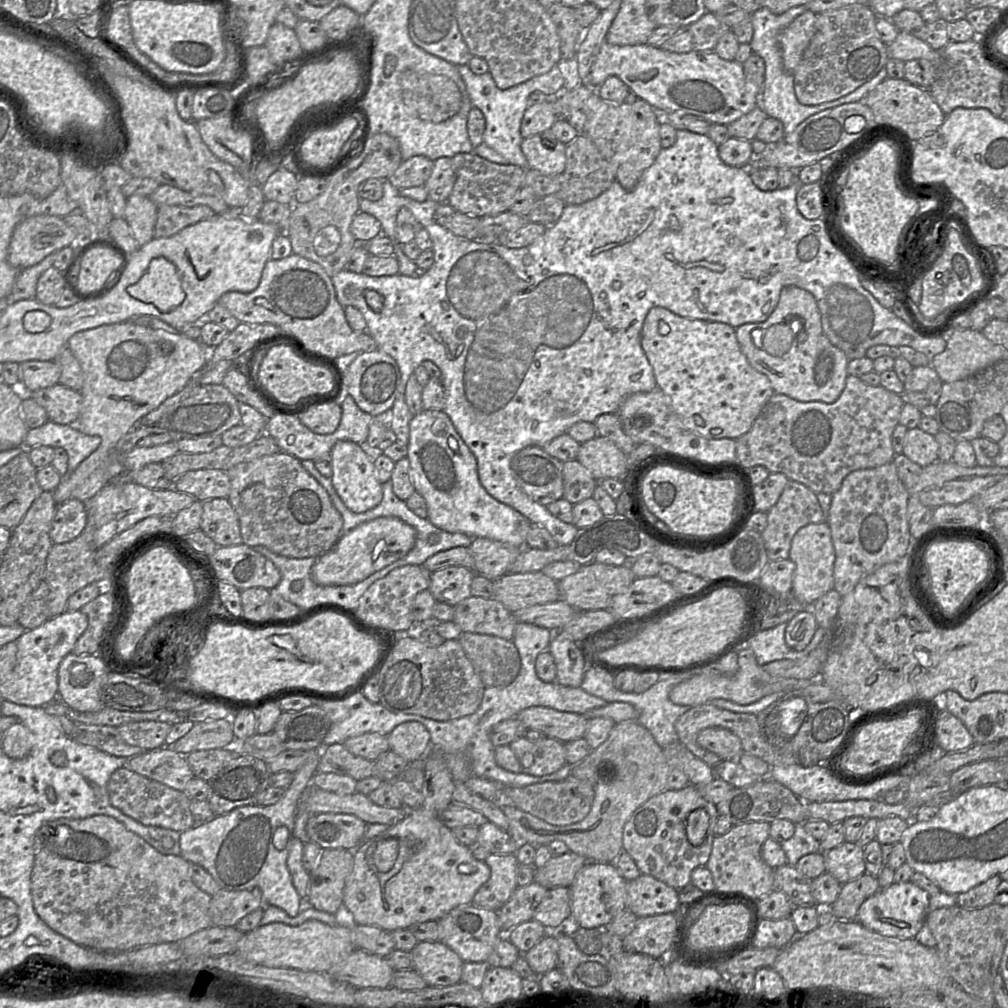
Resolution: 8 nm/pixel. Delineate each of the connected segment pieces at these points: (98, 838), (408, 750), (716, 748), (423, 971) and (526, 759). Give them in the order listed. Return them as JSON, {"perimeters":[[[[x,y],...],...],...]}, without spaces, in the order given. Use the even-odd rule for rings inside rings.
{"perimeters":[[[[94,815],[82,819],[60,818],[44,823],[36,832],[34,841],[34,865],[31,873],[31,894],[33,906],[38,916],[55,932],[71,941],[103,951],[127,951],[164,942],[181,942],[184,938],[212,925],[210,917],[211,897],[199,889],[191,879],[190,863],[180,855],[163,855],[144,839],[129,831],[115,818],[106,815]]],[[[408,721],[396,726],[388,735],[390,750],[408,763],[419,760],[431,748],[430,733],[417,721]]],[[[722,727],[701,730],[697,736],[697,743],[717,754],[722,760],[737,760],[743,754],[740,738]]],[[[420,941],[410,951],[412,969],[426,982],[427,986],[447,987],[461,981],[464,962],[441,941]]],[[[523,736],[511,742],[509,747],[519,760],[522,771],[528,775],[549,775],[566,764],[565,744],[551,737],[530,741]]]]}

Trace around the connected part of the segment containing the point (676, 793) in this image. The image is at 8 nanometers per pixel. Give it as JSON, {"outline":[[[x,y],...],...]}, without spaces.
{"outline":[[[689,784],[680,790],[666,789],[632,813],[623,828],[623,851],[632,857],[641,874],[651,875],[670,887],[681,889],[690,883],[695,868],[706,866],[716,836],[718,816],[716,805],[708,801],[698,787]]]}

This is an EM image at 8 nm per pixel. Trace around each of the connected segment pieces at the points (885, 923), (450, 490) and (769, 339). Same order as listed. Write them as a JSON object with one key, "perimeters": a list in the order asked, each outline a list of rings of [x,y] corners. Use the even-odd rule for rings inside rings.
{"perimeters":[[[[911,881],[893,882],[867,898],[859,907],[855,920],[884,936],[913,939],[925,924],[929,913],[929,900],[930,894]]],[[[423,410],[410,422],[407,458],[413,486],[426,501],[428,520],[449,533],[464,533],[524,548],[530,521],[521,513],[493,498],[481,485],[477,461],[442,410]]],[[[793,285],[783,287],[775,309],[765,321],[742,324],[735,328],[735,333],[748,362],[768,377],[774,393],[785,394],[799,401],[832,403],[844,390],[849,359],[825,335],[816,299],[809,291]]]]}

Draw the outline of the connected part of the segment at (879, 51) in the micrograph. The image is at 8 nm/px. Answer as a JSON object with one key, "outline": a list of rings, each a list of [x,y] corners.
{"outline":[[[852,4],[818,13],[815,33],[793,72],[794,90],[803,105],[818,105],[846,96],[870,81],[890,59],[876,29],[878,15],[869,5]]]}

